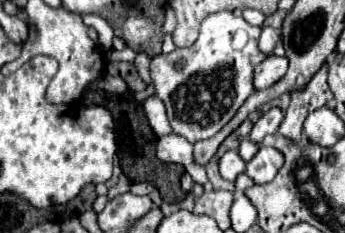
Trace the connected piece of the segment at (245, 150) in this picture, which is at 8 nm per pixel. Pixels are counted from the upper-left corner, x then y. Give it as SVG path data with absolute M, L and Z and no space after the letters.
M244 139L242 143L240 143L240 149L238 149L238 155L244 159L244 161L250 161L252 157L254 157L254 153L258 151L258 145L256 143L252 143L250 139Z

